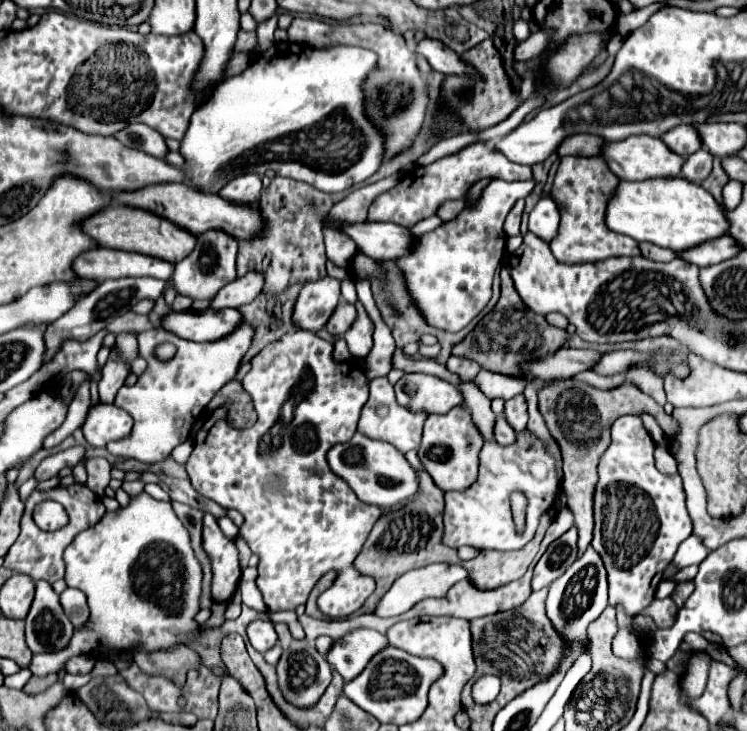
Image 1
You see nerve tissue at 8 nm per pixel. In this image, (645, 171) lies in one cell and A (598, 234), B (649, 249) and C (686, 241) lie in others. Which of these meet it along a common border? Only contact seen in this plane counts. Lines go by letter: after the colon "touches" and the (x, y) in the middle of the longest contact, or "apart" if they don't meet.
A: touches (610, 167)
B: apart
C: touches (650, 178)

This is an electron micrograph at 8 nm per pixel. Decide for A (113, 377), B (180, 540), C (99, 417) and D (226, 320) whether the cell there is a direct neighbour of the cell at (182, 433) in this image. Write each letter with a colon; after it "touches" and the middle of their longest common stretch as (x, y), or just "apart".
A: touches (116, 393)
B: apart
C: touches (132, 425)
D: touches (202, 341)

